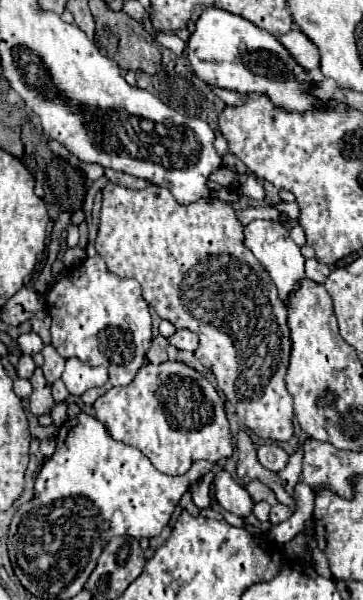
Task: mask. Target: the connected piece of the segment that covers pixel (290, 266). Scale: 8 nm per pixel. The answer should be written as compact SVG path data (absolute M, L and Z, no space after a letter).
M253 220L253 222L249 222L245 226L245 240L243 240L243 244L265 266L265 270L269 272L271 280L275 282L275 286L279 290L279 296L283 300L287 300L287 294L297 288L297 282L301 278L305 278L305 270L303 270L305 258L301 256L299 246L291 240L287 228L281 222L277 222L277 220Z

